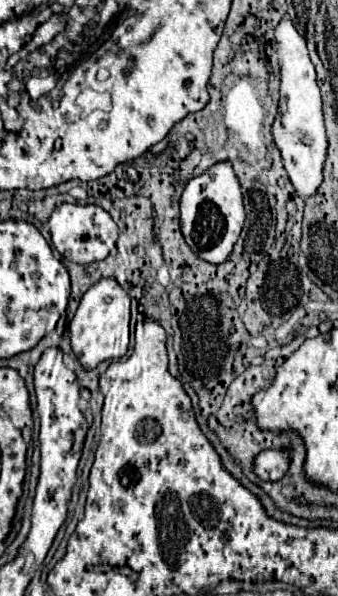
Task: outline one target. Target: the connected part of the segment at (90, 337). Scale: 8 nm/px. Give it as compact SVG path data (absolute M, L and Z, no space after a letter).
M101 279L85 291L69 323L71 347L85 369L95 369L105 359L117 359L129 347L129 295L115 279Z

